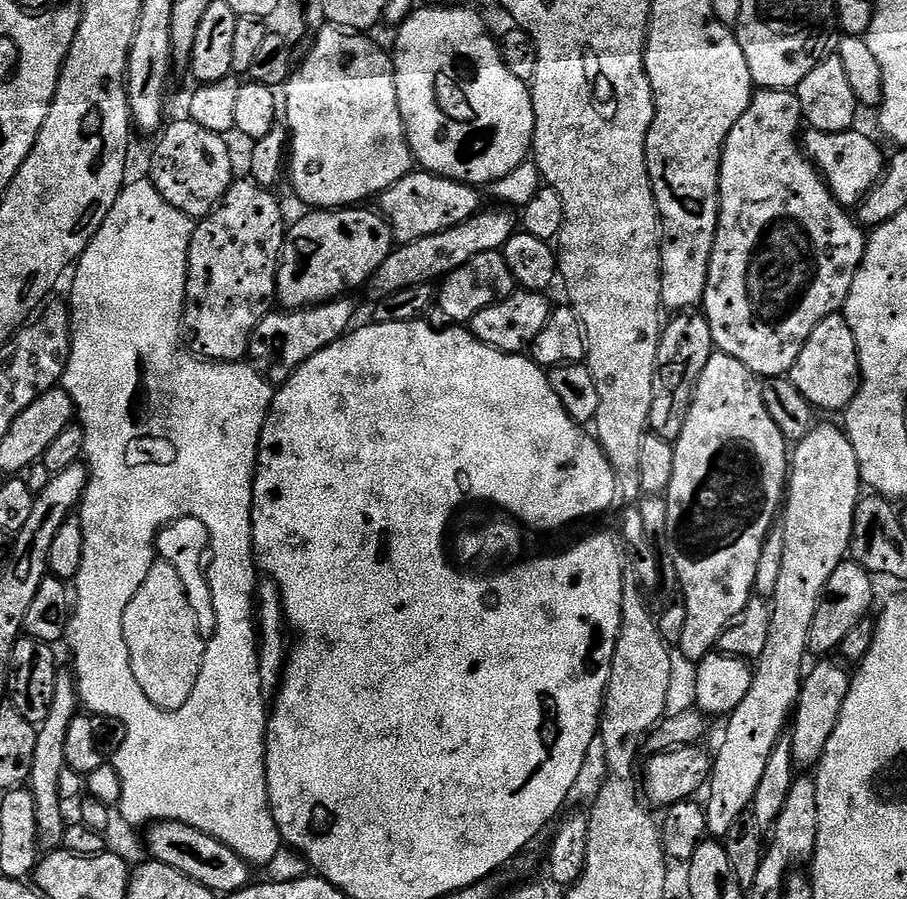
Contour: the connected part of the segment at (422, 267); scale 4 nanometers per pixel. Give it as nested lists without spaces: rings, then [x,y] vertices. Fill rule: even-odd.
[[[504,206],[485,207],[458,226],[450,226],[450,230],[441,230],[438,234],[430,234],[430,238],[418,238],[418,242],[410,242],[393,247],[392,252],[378,266],[370,281],[370,288],[376,291],[377,297],[389,296],[398,290],[406,290],[410,286],[422,286],[443,281],[458,266],[466,266],[470,258],[478,258],[478,254],[499,252],[518,231],[518,220],[511,216]]]

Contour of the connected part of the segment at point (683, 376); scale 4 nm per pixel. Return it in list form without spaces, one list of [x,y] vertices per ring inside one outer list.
[[[688,310],[671,318],[673,320],[663,325],[660,334],[648,427],[651,435],[675,442],[682,434],[682,426],[686,426],[686,414],[692,405],[696,383],[702,370],[706,370],[706,362],[710,362],[714,345],[708,319],[703,314]]]

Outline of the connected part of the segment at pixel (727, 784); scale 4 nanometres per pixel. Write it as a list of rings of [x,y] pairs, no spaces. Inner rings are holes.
[[[817,423],[806,434],[806,438],[802,438],[791,449],[790,452],[790,471],[788,473],[788,482],[786,485],[786,499],[782,505],[782,527],[784,529],[784,537],[786,538],[786,547],[782,554],[782,574],[778,578],[778,586],[774,589],[774,594],[770,597],[772,607],[772,617],[770,618],[770,634],[766,637],[766,647],[762,650],[762,654],[754,662],[754,671],[752,674],[752,685],[746,693],[746,698],[742,698],[742,702],[733,710],[732,715],[727,717],[724,728],[724,737],[720,740],[720,749],[715,749],[714,759],[712,761],[712,778],[710,781],[710,789],[712,788],[712,797],[706,800],[704,813],[706,814],[706,826],[708,827],[708,836],[712,838],[722,838],[726,834],[730,834],[730,826],[734,826],[734,822],[738,822],[738,818],[744,812],[749,811],[752,806],[752,799],[758,790],[758,782],[762,782],[762,774],[766,771],[766,762],[770,762],[770,754],[774,754],[774,746],[785,735],[786,729],[789,727],[790,721],[794,716],[794,709],[798,698],[800,697],[800,686],[806,675],[806,663],[804,659],[809,659],[810,653],[808,643],[810,642],[810,626],[814,626],[814,614],[816,607],[820,601],[820,595],[824,593],[826,582],[830,582],[830,574],[834,574],[834,570],[838,570],[838,566],[845,563],[846,557],[849,555],[852,546],[852,527],[854,526],[854,514],[856,513],[856,503],[859,502],[862,495],[862,481],[860,479],[860,467],[858,466],[858,454],[854,454],[854,446],[850,446],[850,438],[843,427],[832,424]]]

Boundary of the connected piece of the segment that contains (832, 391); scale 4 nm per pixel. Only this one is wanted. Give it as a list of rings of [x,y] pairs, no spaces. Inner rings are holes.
[[[843,315],[827,316],[814,326],[814,334],[806,338],[798,362],[794,362],[790,379],[794,386],[811,402],[813,409],[843,413],[860,388],[860,355],[854,342],[854,334]]]

